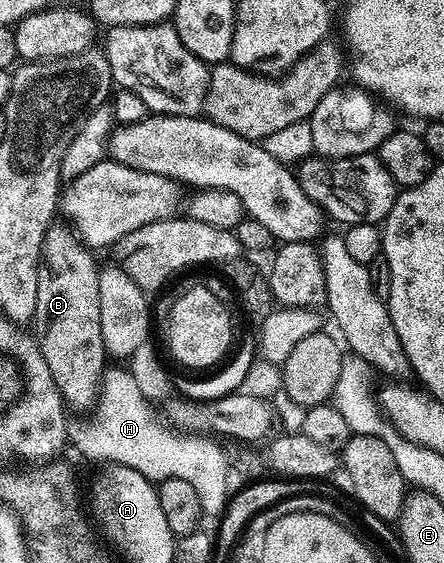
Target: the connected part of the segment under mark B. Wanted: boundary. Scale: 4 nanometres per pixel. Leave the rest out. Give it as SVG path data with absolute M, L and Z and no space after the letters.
M54 222L50 225L50 229L44 234L44 242L42 243L42 258L38 262L38 281L36 282L36 310L34 311L34 319L32 321L32 335L38 342L38 349L44 358L44 362L48 362L48 370L52 370L52 378L56 382L56 386L60 390L63 401L67 405L76 408L91 409L98 397L98 390L102 381L102 373L108 364L106 347L104 346L104 334L100 334L100 282L98 281L98 273L100 264L94 261L95 253L91 251L87 245L83 244L78 233L73 227L66 222Z

